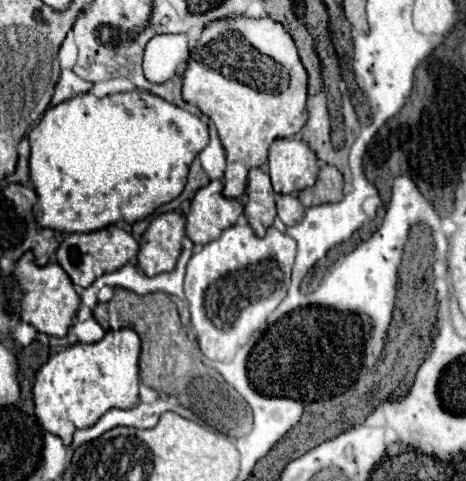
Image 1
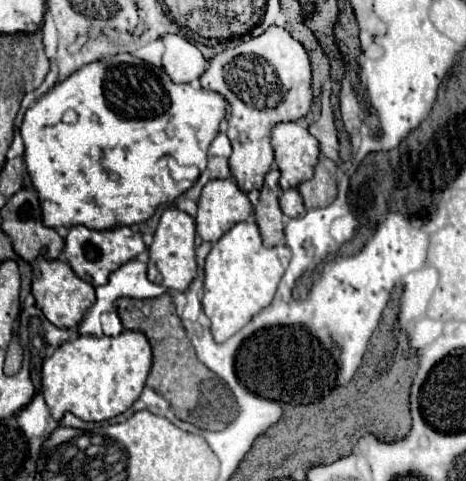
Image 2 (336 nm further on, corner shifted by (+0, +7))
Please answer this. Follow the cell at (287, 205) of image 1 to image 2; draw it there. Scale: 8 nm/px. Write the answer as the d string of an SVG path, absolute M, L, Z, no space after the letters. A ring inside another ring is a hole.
M297 189L283 191L281 197L279 197L279 203L281 203L281 211L287 217L301 217L301 215L305 215L305 205L303 205L303 199L301 199Z

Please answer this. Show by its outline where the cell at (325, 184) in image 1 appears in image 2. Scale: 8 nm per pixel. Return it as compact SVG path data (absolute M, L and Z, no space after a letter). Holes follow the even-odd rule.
M321 157L315 169L313 179L303 181L297 189L305 201L307 209L327 207L337 197L337 183L335 183L335 163L327 157Z

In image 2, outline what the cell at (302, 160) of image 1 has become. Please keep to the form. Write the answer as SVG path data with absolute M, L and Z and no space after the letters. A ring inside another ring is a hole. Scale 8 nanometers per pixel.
M277 123L271 133L271 145L275 149L275 163L281 171L281 189L297 187L299 183L313 177L313 167L319 159L319 141L309 133L307 127L301 127L299 123Z

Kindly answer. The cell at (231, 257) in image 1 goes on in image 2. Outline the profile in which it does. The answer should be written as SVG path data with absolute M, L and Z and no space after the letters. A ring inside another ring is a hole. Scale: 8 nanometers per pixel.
M251 221L237 223L209 251L205 259L205 295L203 311L211 319L215 341L225 341L245 327L253 315L265 309L275 297L277 285L287 271L291 251L285 245L267 249L261 243L259 227Z

